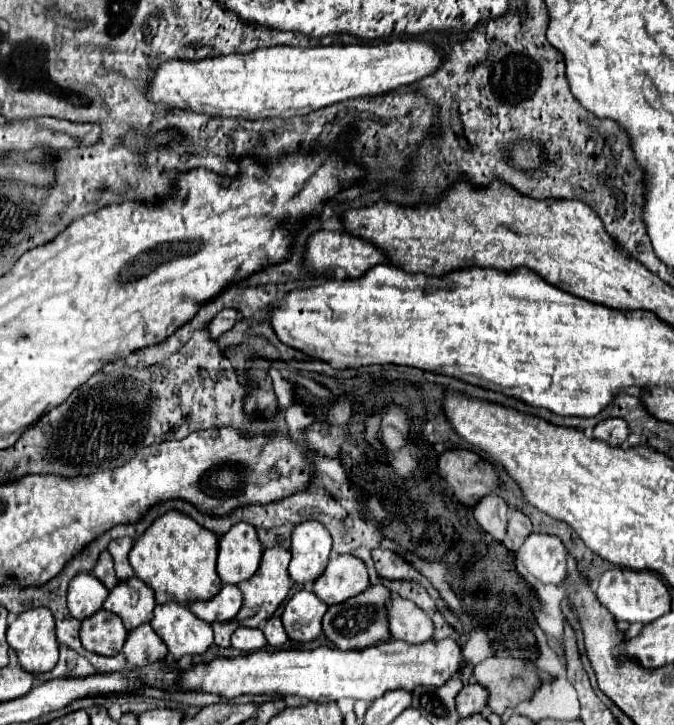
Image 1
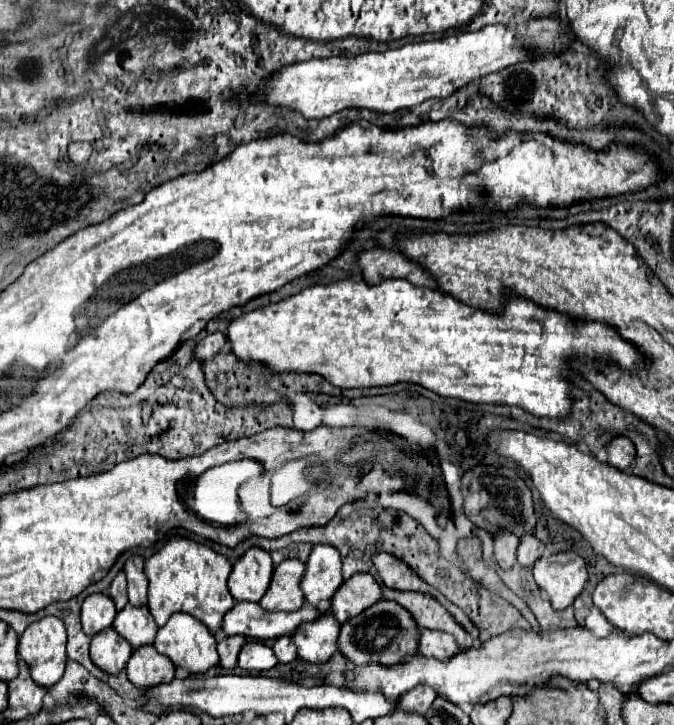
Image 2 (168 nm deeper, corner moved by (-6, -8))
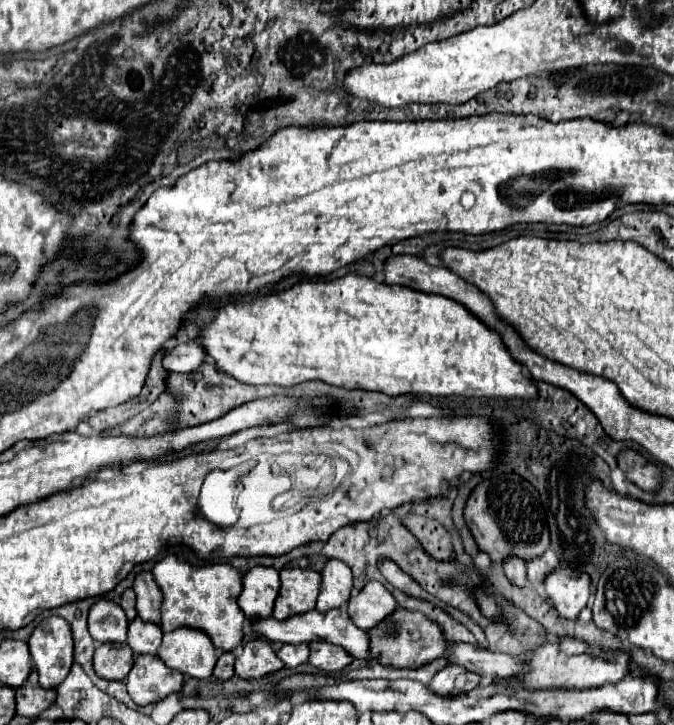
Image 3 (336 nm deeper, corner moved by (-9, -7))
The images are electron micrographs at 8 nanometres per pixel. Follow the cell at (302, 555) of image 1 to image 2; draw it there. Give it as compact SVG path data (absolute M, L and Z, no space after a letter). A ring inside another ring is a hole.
M314 545L300 583L306 601L310 601L312 605L320 605L330 599L342 583L340 567L340 555L338 551L334 551L334 547Z

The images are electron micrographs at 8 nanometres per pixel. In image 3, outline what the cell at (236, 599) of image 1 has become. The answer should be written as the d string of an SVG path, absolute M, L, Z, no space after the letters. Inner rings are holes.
M311 610L307 614L299 614L295 618L289 618L285 622L279 622L275 618L265 618L265 620L259 620L259 622L253 622L251 624L251 630L265 636L269 642L281 642L281 644L301 644L301 642L319 642L319 640L325 640L325 642L331 642L331 644L337 644L341 648L345 648L353 658L357 660L365 660L365 662L371 662L375 656L371 654L371 648L369 648L369 636L365 630L357 628L347 610L329 610L325 614L317 612L317 610Z

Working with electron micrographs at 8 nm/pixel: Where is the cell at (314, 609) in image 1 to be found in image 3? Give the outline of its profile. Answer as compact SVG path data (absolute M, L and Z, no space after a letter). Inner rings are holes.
M313 642L309 644L309 648L309 664L321 672L341 672L353 662L353 658L349 658L349 654L341 646L329 642Z

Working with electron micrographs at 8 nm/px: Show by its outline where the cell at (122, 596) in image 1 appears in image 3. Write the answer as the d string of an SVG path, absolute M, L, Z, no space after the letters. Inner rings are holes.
M139 616L129 622L127 644L131 646L133 654L157 654L161 644L161 628L151 622L143 622Z

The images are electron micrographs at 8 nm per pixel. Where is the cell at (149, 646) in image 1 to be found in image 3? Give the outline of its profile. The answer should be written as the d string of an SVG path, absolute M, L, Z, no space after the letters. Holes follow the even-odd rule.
M143 654L135 658L135 664L127 676L127 690L133 702L147 706L163 700L169 694L181 692L183 682L183 674L167 668L159 656Z

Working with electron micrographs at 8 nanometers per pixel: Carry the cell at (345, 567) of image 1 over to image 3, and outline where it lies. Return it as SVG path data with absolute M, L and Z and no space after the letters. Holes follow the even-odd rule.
M369 582L347 604L349 618L361 630L371 630L385 616L393 614L395 608L397 608L397 600L381 582Z

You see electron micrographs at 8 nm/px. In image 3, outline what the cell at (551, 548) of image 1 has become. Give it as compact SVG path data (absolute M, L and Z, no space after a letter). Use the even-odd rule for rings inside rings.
M561 566L553 570L543 584L559 616L567 620L577 620L579 612L587 606L591 594L589 574Z

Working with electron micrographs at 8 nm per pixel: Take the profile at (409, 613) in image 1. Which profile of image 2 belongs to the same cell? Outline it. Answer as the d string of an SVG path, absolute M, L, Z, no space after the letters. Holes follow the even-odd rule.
M420 629L418 633L418 653L424 657L436 657L436 659L450 659L456 655L460 649L454 641L452 635L442 633L442 631L430 631L430 629Z

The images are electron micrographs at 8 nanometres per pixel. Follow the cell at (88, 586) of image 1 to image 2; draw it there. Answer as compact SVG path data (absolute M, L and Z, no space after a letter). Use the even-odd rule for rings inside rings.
M94 593L94 595L88 595L82 603L82 613L80 613L80 619L82 619L82 629L86 635L96 635L98 631L106 629L112 625L114 617L116 617L116 607L114 607L114 601L104 595L104 593Z

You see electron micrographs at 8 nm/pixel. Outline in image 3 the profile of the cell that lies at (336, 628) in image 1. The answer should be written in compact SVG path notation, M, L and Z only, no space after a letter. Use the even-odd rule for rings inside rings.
M397 608L391 616L387 616L381 624L369 630L371 650L377 654L377 662L393 668L419 668L431 664L437 658L443 658L447 652L447 638L441 626L421 612L409 612L405 608Z

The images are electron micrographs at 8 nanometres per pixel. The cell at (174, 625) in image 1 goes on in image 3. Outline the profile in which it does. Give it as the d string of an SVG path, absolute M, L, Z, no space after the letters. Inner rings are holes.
M189 628L163 634L157 656L165 662L165 666L191 678L209 678L217 662L217 652L213 650L209 636Z

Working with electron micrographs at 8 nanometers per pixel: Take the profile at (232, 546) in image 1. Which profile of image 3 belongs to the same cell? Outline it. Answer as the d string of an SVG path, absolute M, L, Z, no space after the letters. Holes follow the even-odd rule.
M255 566L243 576L243 592L239 608L249 622L263 620L273 614L273 604L279 594L279 572L265 566Z

